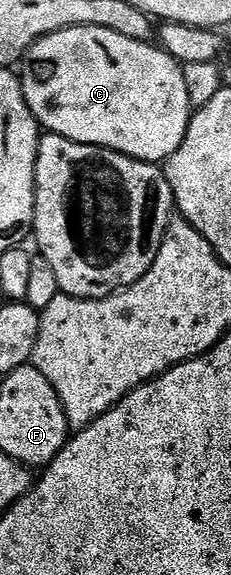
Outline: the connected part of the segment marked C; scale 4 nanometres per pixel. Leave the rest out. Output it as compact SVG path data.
M71 27L63 31L55 31L51 35L39 38L39 40L25 52L25 56L22 57L19 62L19 76L25 102L27 103L27 107L31 107L38 126L40 126L42 130L63 135L75 143L98 145L104 149L110 149L116 153L133 157L137 161L164 163L168 161L171 155L175 155L175 151L179 151L179 147L187 135L191 106L189 96L187 95L187 79L185 78L184 68L181 62L176 61L170 53L165 52L164 49L149 41L127 39L127 35L119 35L115 31L107 31L103 27Z

